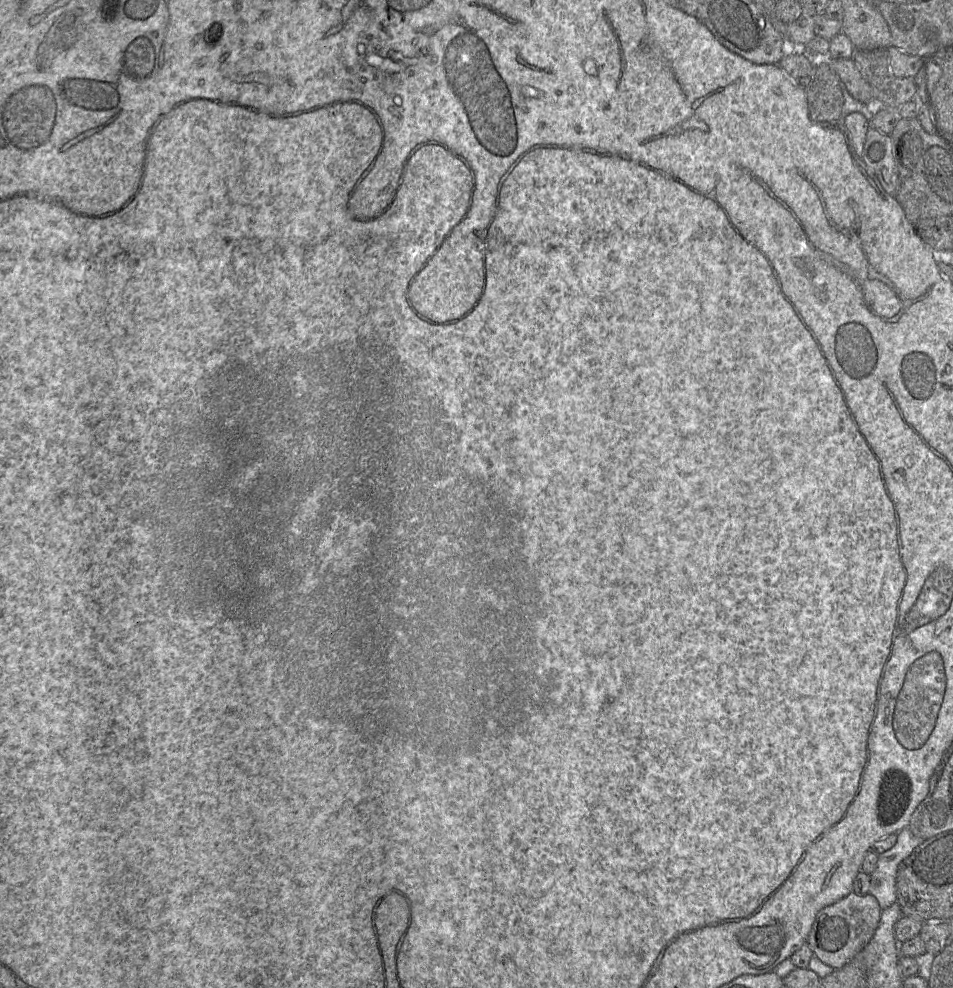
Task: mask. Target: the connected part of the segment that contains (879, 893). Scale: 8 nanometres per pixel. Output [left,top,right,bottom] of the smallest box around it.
[869,827,923,910]

